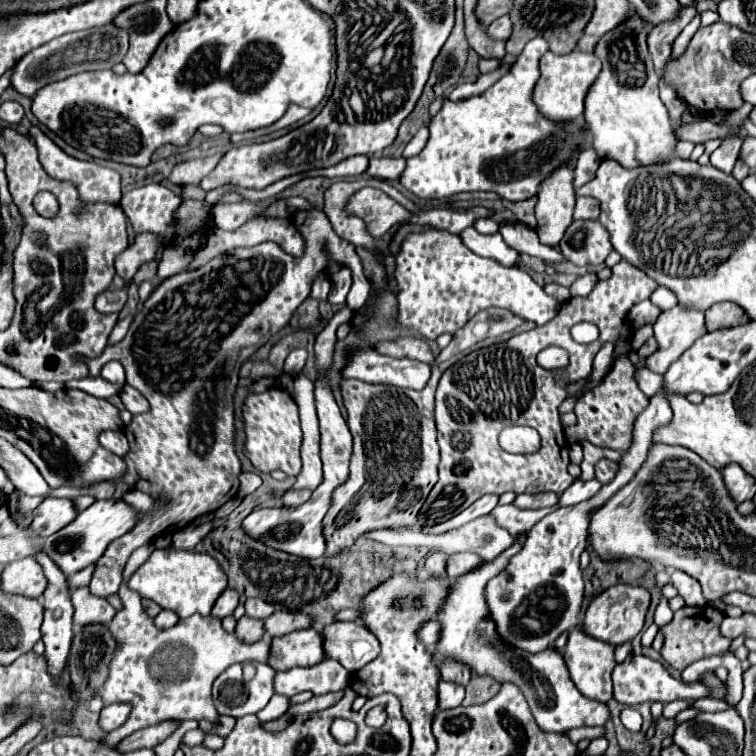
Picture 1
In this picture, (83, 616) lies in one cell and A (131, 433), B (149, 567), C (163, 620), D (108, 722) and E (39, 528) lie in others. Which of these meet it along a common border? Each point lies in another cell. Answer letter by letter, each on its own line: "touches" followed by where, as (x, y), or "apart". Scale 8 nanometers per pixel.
A: touches (94, 594)
B: apart
C: apart
D: apart
E: apart

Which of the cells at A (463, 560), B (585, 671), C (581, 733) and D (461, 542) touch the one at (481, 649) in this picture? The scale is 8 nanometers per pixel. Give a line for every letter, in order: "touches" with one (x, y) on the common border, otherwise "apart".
A: touches (466, 571)
B: touches (575, 683)
C: touches (584, 726)
D: touches (500, 552)

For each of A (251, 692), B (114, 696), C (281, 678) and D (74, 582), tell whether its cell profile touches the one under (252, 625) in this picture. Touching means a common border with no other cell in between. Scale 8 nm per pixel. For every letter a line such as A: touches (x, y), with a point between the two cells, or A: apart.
A: apart
B: touches (247, 642)
C: apart
D: apart

